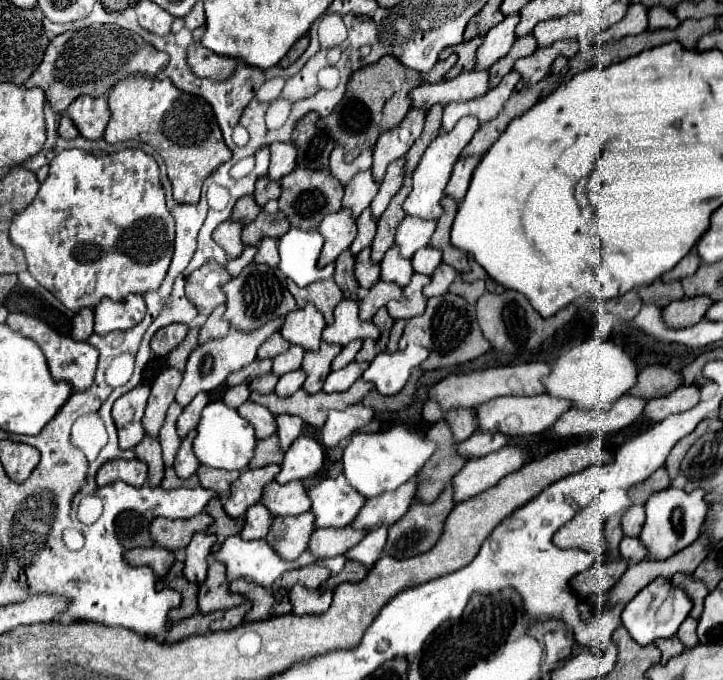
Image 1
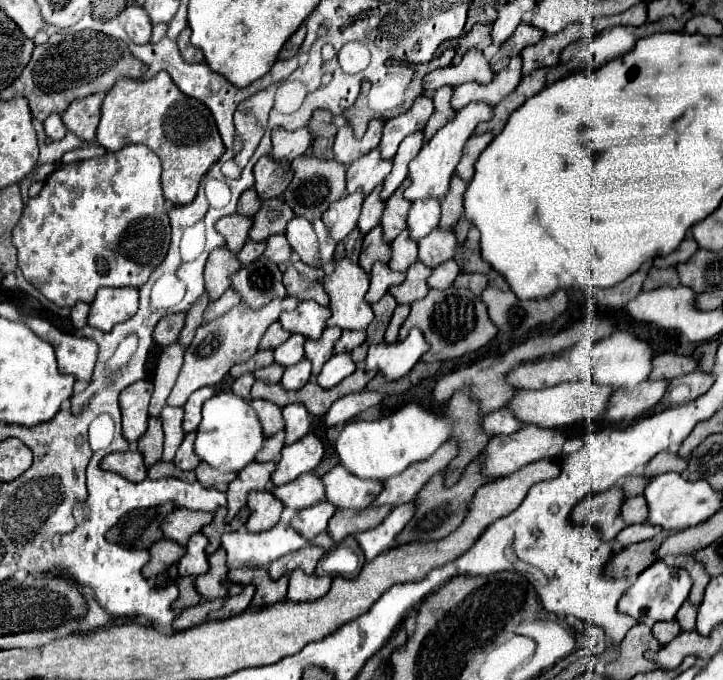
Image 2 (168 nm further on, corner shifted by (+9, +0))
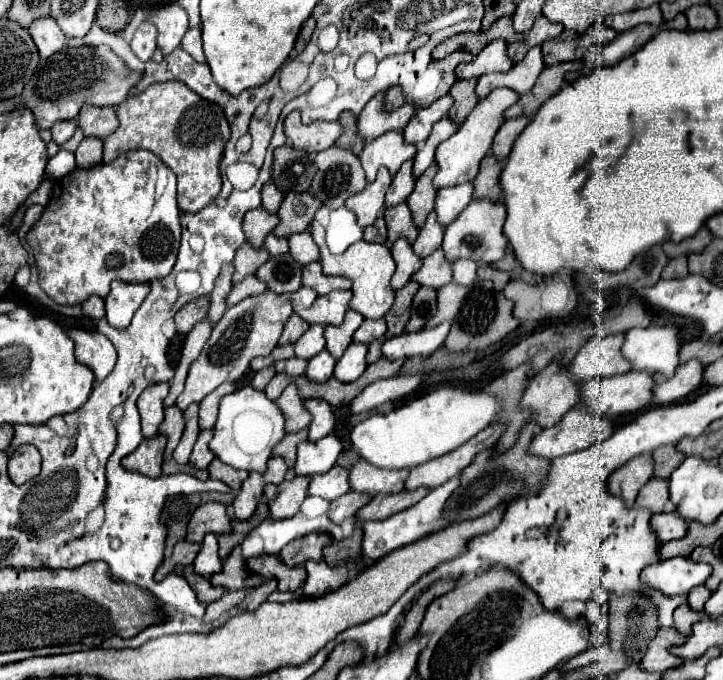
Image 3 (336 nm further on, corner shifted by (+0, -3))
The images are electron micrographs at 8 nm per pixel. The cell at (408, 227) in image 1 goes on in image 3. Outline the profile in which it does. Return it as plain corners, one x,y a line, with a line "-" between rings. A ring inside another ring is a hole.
472,181
440,189
438,195
436,195
436,207
434,207
438,221
444,227
448,223
452,223
462,213
462,209
472,201
472,193
474,193

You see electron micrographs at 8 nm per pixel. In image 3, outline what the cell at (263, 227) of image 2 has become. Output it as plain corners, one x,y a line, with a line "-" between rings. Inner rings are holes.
290,191
280,205
280,211
278,211
280,223
274,229
274,233
278,237
290,237
294,233
306,231
314,219
314,213
320,207
322,207
322,203
318,203
318,199
314,199
314,195
310,191
306,191
306,193

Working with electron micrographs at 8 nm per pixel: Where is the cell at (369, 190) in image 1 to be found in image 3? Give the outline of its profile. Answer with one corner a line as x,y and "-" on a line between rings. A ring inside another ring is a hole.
388,131
386,135
368,141
364,151
360,153
362,167
366,171
368,183
376,179
376,173
380,167
388,167
390,173
398,173
400,165
406,159
412,159
416,155
416,145
410,145
402,139
402,131

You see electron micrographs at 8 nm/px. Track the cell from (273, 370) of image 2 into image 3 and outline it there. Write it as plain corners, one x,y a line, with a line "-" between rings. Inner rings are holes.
292,357
292,359
276,362
274,368
276,373
288,373
290,377
298,377
298,375
304,375
306,365
308,365
308,361
298,359
298,357

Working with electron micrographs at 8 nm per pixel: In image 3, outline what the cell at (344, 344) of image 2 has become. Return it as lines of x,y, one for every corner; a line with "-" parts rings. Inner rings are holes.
364,319
362,325
354,333
354,341
358,343
372,343
374,339
380,339
386,333
386,321
384,319

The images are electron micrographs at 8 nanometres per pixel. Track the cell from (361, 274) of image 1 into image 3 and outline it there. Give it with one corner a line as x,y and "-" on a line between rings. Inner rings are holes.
406,201
400,205
388,207
384,211
384,219
388,223
388,245
392,245
394,239
398,239
398,235
408,237
410,243
414,243
414,239
418,237
418,227
414,227
414,219
410,215

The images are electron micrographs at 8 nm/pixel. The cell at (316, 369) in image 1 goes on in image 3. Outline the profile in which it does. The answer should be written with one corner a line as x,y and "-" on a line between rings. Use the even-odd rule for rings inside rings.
348,309
346,317
344,317
344,321
340,325
326,327
326,349
334,355
334,359
342,357
346,347
352,343
354,331
360,327
362,321
364,321
362,315
358,315
356,311

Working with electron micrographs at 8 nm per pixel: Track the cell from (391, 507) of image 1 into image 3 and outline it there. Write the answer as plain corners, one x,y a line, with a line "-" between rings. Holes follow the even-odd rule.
502,423
490,425
484,431
480,431
476,437
466,441
462,447
458,447
458,449
454,449
438,459
432,459
430,463
424,463
424,465
410,469
406,489
418,489
418,487
434,489
434,487
446,483
448,479
460,475
462,469
466,465
470,465
480,451
492,447
500,439
504,429
506,429
506,425
502,425

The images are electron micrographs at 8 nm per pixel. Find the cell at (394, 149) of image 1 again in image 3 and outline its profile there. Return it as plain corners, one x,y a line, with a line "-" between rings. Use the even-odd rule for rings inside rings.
444,95
444,97
436,99
430,107
418,109
418,113
410,119
410,123
404,129
404,139
408,143
414,143
414,145
426,141
430,131
432,131
432,125
448,115
448,109
452,107
452,101
454,99
450,95

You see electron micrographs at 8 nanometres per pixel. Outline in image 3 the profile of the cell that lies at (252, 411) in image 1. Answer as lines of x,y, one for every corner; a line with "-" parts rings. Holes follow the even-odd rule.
288,385
276,403
286,415
286,433
296,433
310,425
312,415
306,411
304,401
294,385

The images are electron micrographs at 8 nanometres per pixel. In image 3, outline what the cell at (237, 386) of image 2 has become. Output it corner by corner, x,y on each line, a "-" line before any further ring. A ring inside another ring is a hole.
266,367
266,369
262,369
262,371
258,371
256,375
254,375
254,379
252,379
252,387
256,387
256,389
264,389
266,385
268,385
268,381
272,379
276,375
276,371
274,371
274,367

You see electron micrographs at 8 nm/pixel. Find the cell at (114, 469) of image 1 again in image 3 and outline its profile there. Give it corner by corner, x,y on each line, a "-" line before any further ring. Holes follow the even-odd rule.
156,435
150,439
142,439
138,449
122,459
122,467
128,471
138,471
148,477
162,475
162,461
166,449
166,435

